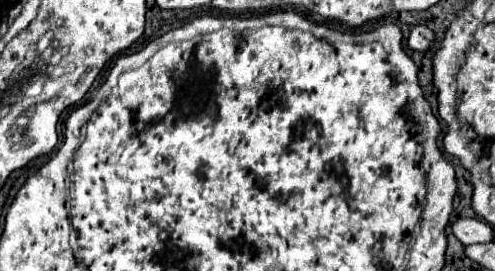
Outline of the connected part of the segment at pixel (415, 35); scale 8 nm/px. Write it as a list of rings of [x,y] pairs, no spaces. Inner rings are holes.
[[[418,24],[418,26],[412,26],[412,30],[410,30],[408,46],[410,46],[412,50],[420,50],[420,52],[424,52],[424,50],[428,50],[428,46],[430,46],[432,40],[434,40],[432,30],[428,30],[426,26]]]

